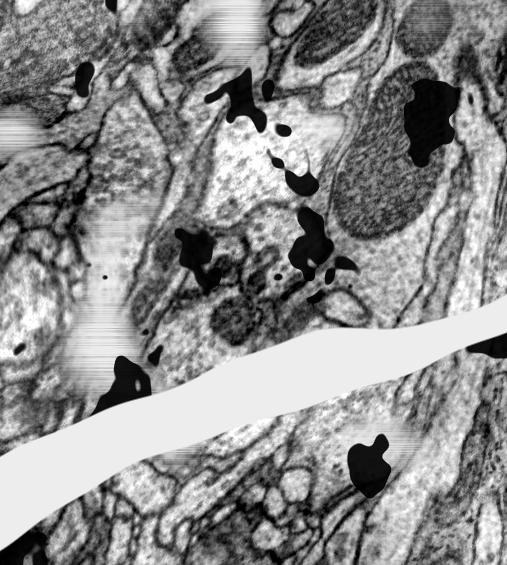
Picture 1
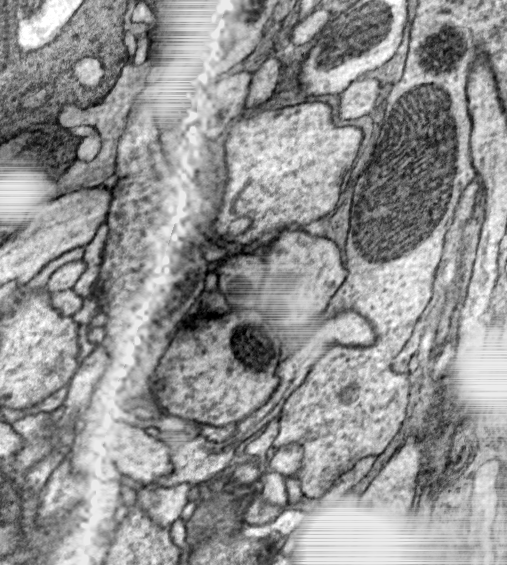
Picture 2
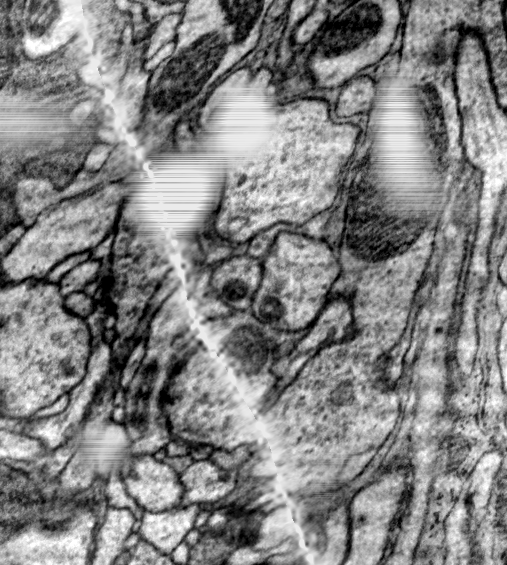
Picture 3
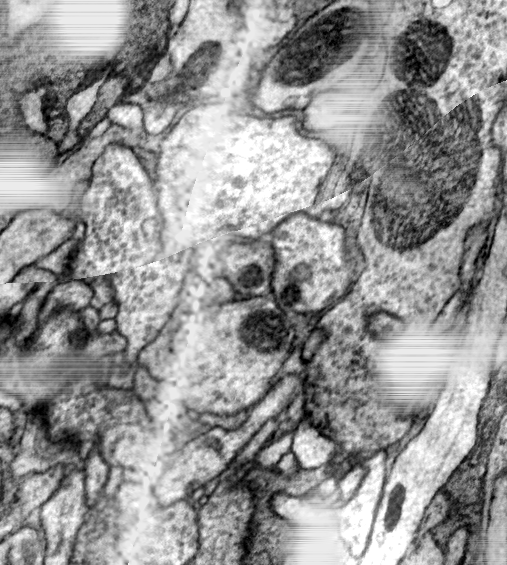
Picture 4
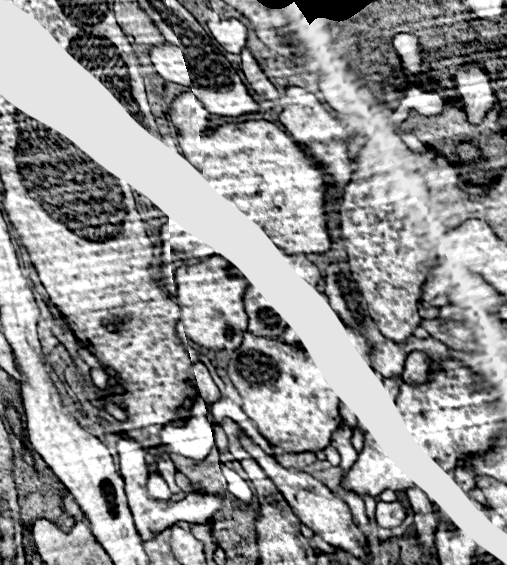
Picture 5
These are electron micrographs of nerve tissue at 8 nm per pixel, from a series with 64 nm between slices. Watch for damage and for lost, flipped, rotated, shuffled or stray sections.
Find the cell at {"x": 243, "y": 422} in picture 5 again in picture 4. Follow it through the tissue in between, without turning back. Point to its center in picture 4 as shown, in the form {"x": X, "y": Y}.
{"x": 294, "y": 365}

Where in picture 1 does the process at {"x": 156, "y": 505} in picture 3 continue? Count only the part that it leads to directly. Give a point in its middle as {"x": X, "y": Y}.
{"x": 149, "y": 493}

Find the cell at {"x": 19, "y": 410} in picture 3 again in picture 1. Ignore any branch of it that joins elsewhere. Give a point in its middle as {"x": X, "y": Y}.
{"x": 28, "y": 314}

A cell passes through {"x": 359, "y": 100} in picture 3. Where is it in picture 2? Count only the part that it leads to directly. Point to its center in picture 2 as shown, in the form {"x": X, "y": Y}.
{"x": 360, "y": 100}

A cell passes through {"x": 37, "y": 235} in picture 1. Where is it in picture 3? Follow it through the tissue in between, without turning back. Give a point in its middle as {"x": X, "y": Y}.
{"x": 82, "y": 306}

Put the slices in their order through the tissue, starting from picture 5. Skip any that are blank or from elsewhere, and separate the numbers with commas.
5, 4, 1, 2, 3

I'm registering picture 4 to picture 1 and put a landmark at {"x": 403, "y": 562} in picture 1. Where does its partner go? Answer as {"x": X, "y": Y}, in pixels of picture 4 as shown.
{"x": 418, "y": 530}

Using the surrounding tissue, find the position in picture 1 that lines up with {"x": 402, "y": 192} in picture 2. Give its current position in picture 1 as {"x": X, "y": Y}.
{"x": 387, "y": 173}

